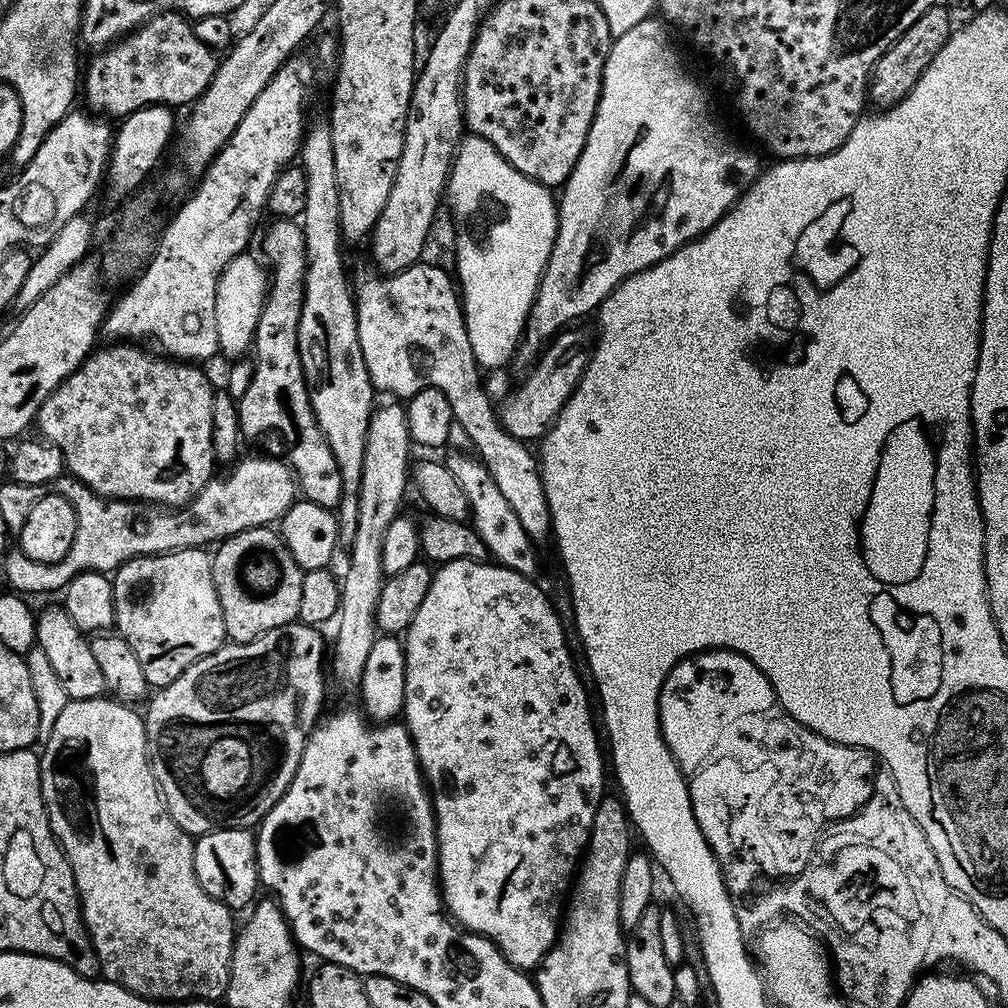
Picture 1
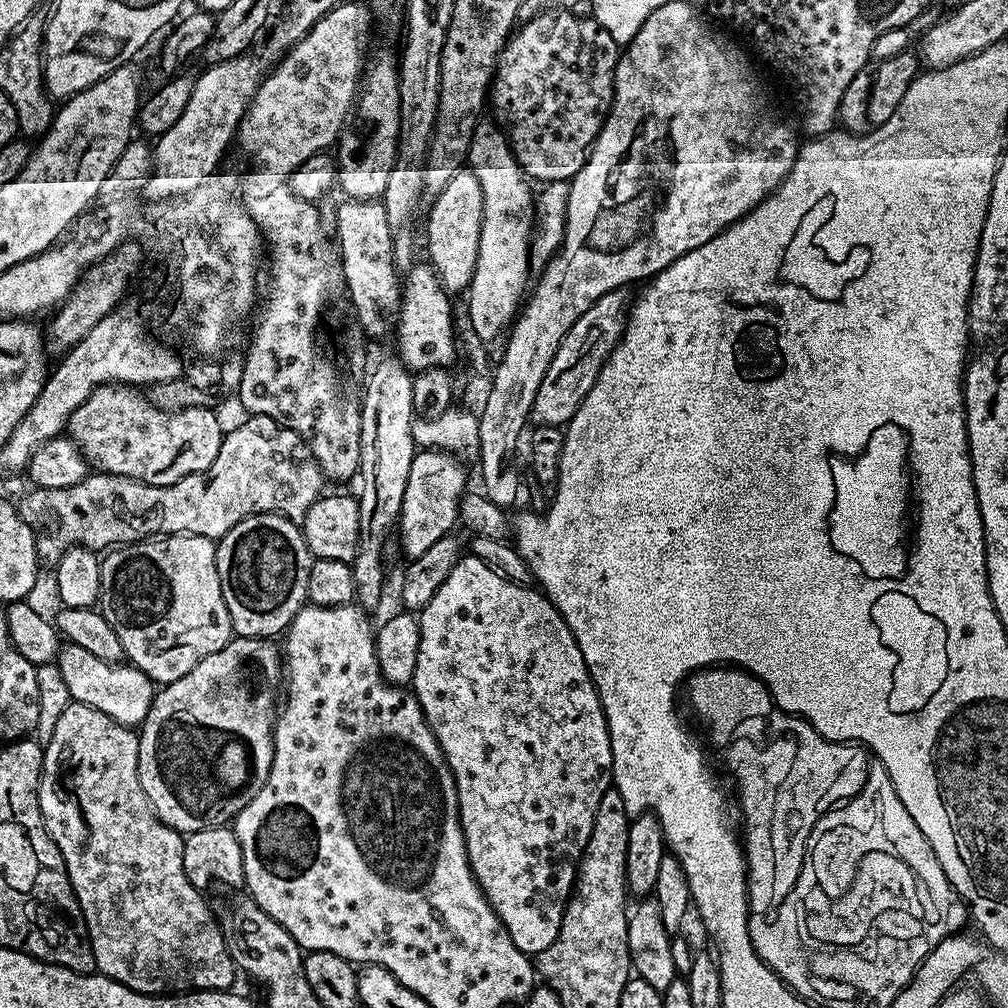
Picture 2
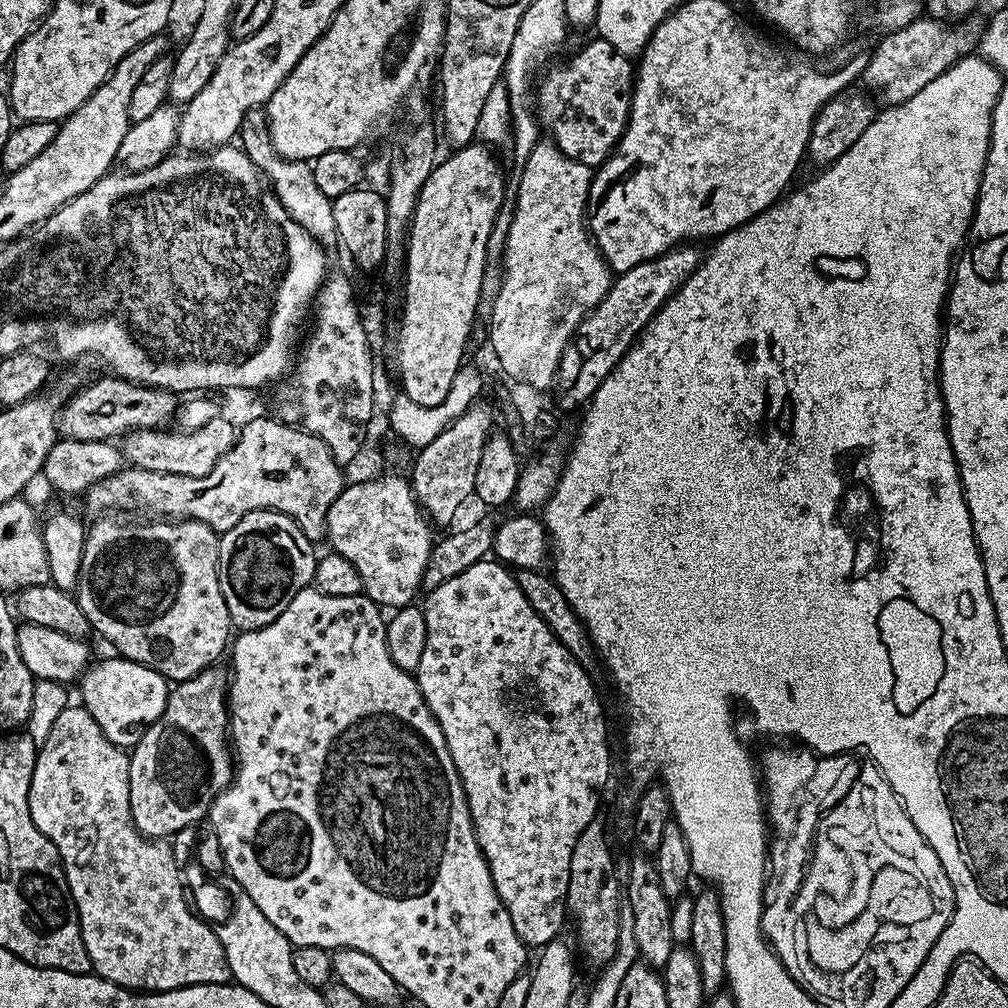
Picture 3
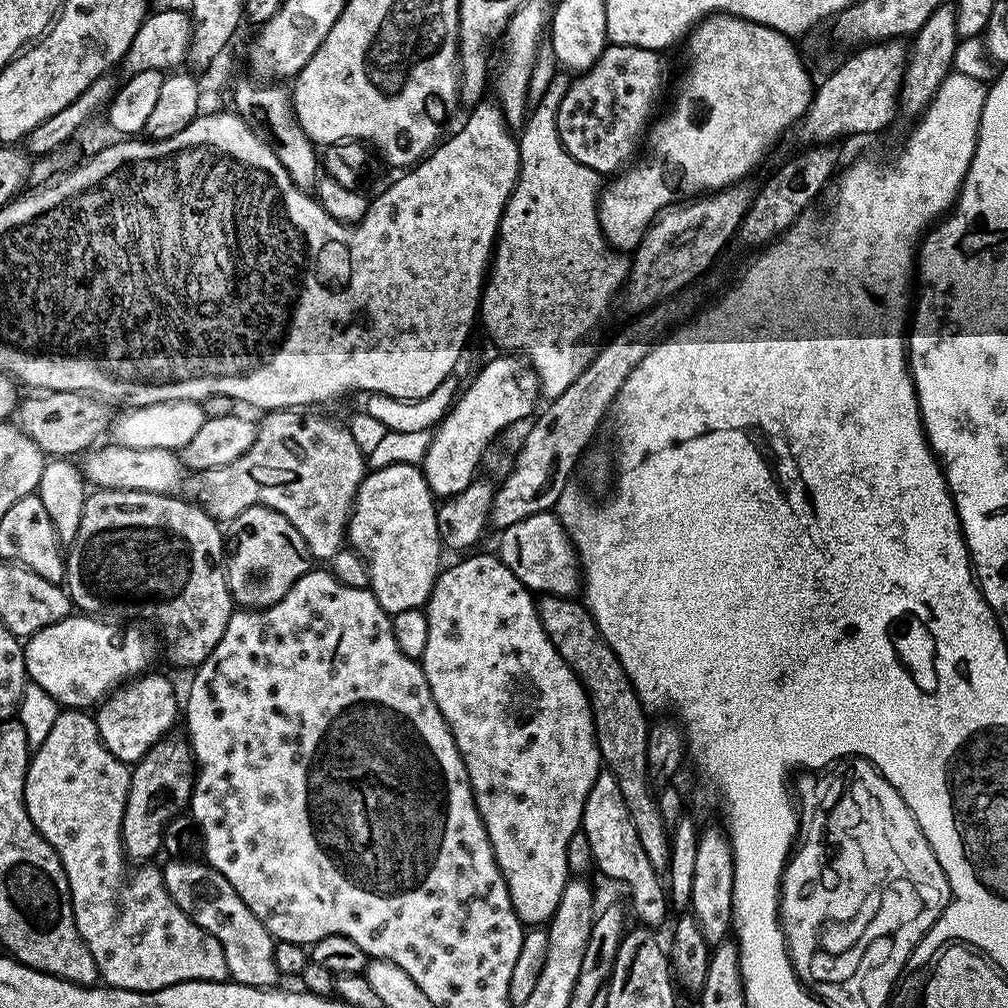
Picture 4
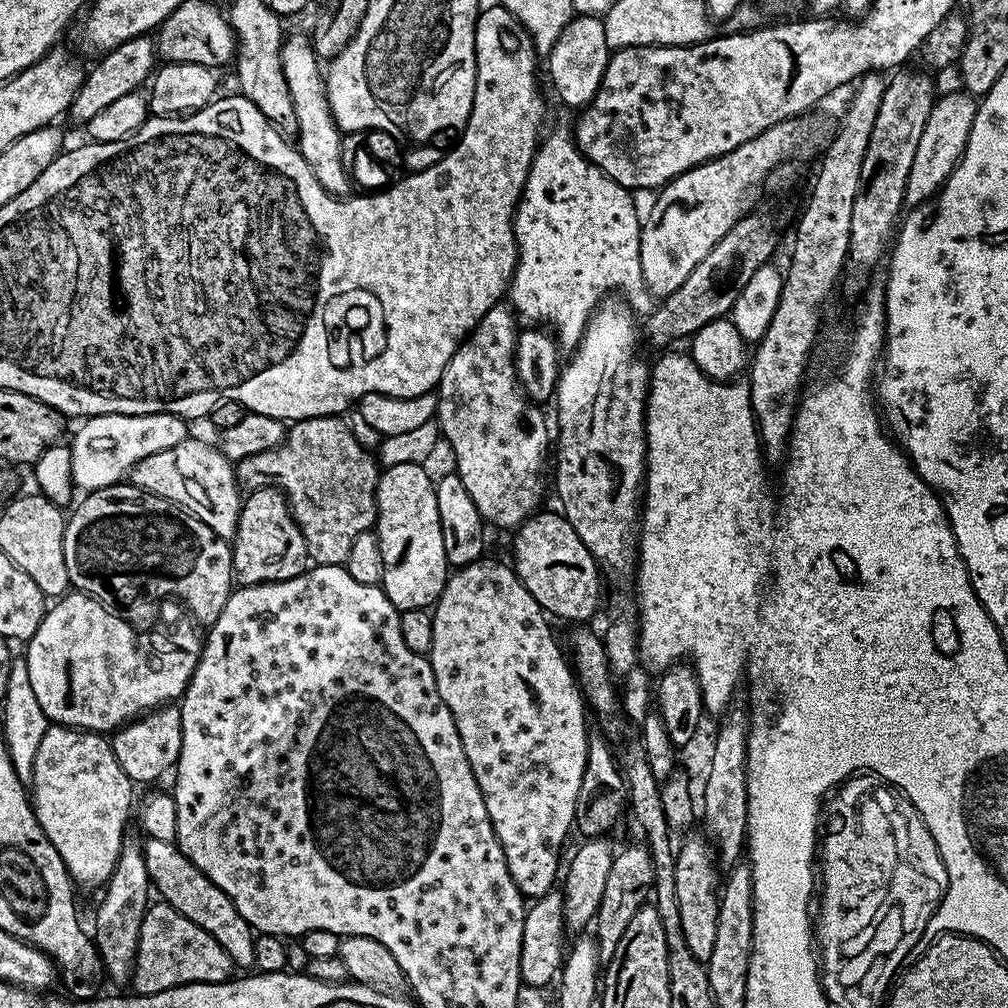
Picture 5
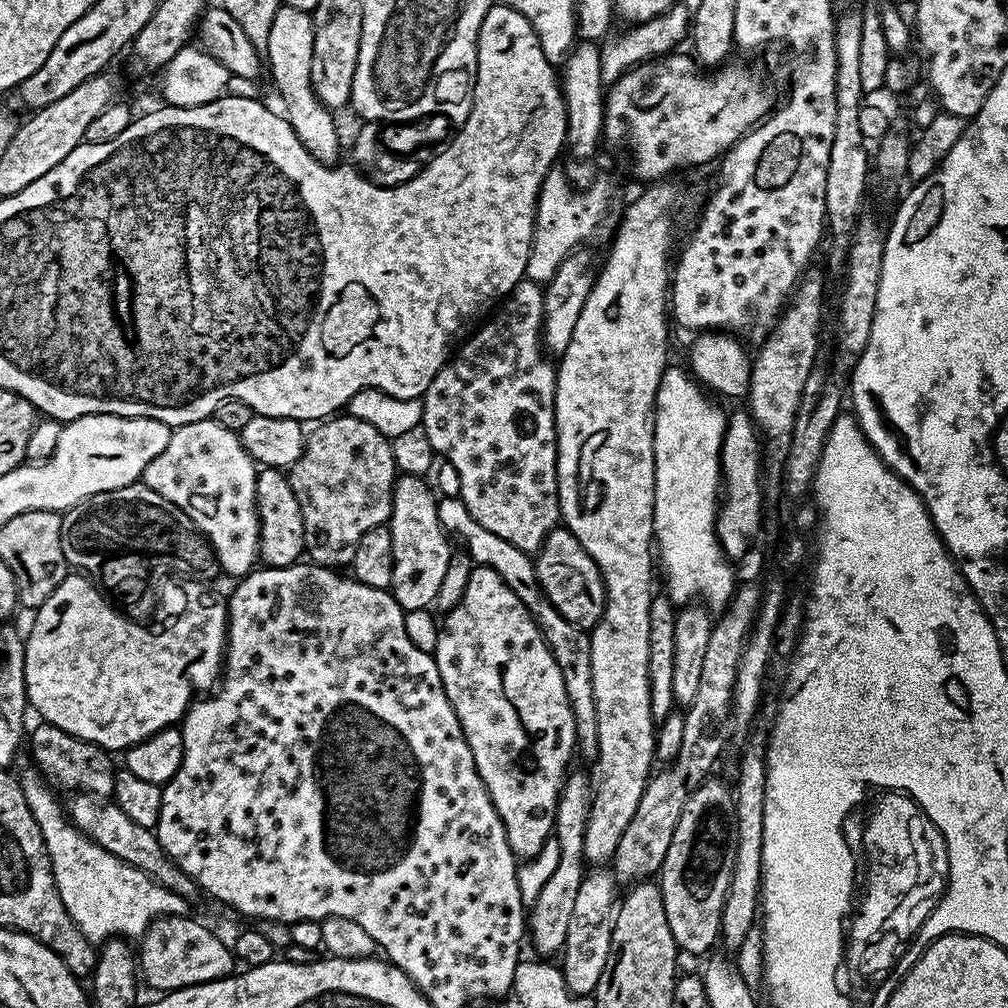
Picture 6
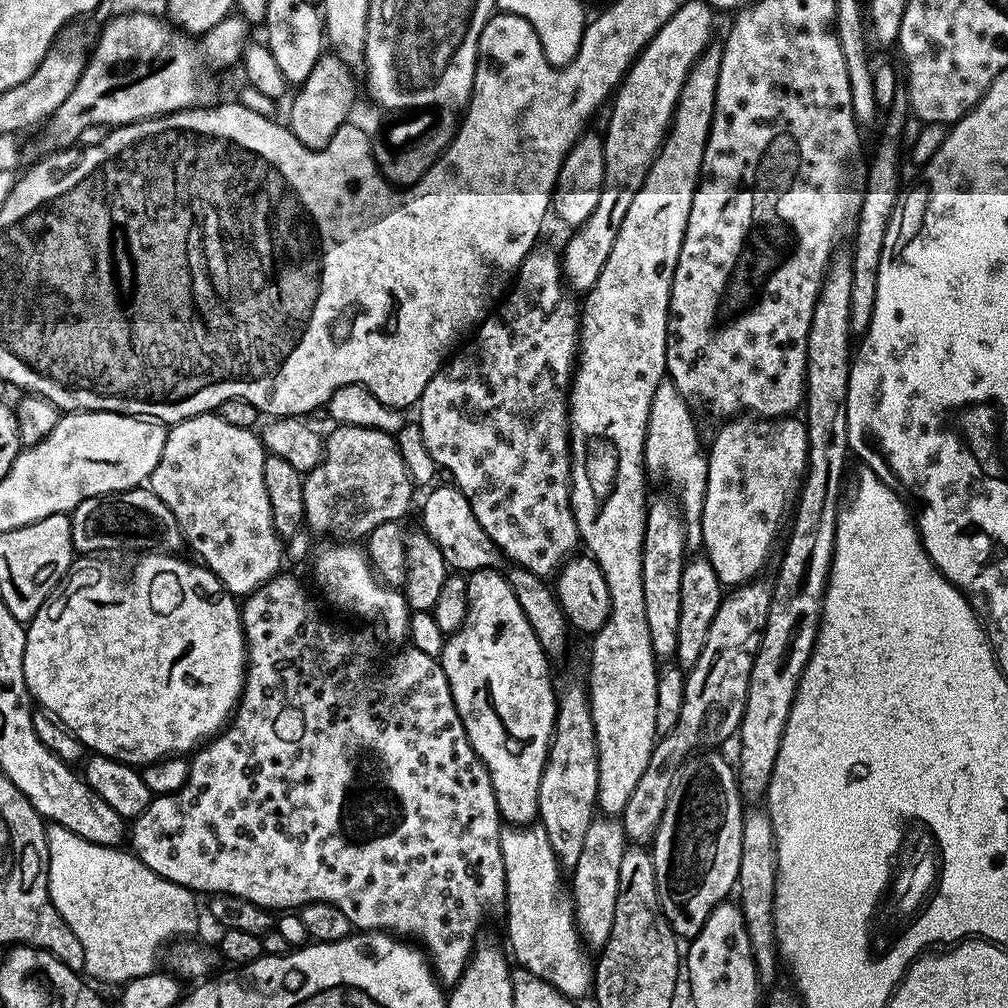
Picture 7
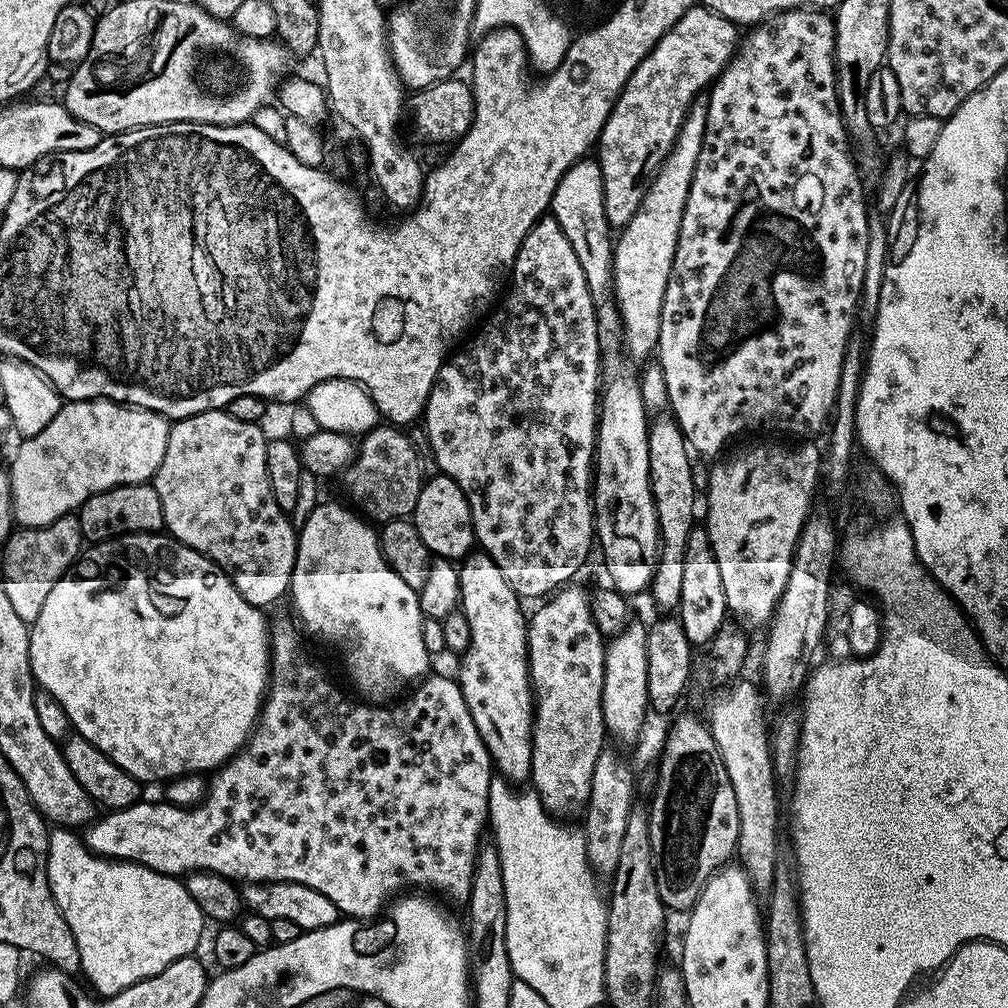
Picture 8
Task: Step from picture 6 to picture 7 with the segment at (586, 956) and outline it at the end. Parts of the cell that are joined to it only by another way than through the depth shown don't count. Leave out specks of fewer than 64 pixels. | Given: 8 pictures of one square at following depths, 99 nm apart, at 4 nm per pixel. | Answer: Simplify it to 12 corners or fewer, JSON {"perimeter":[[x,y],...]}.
{"perimeter":[[623,823],[586,830],[570,899],[589,949],[603,948],[618,906]]}

